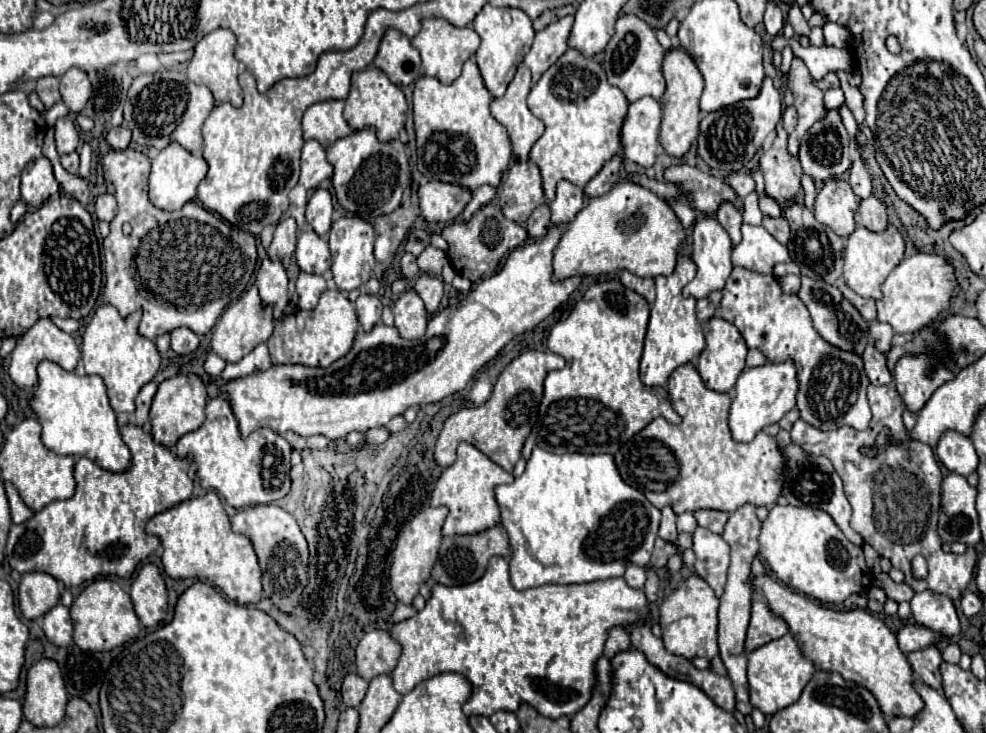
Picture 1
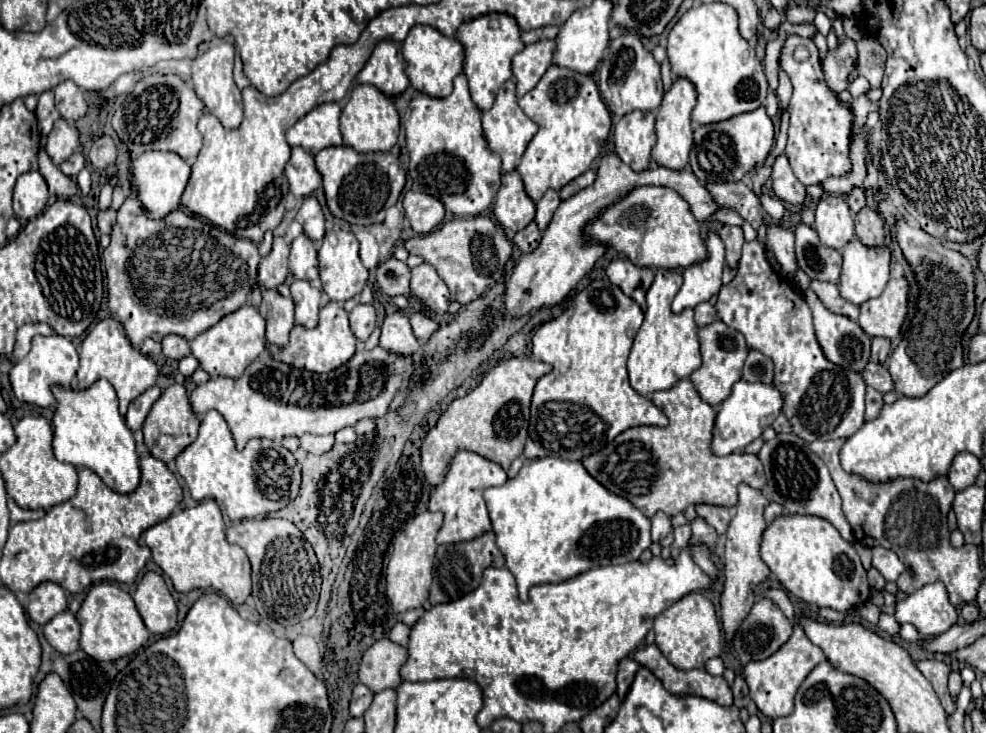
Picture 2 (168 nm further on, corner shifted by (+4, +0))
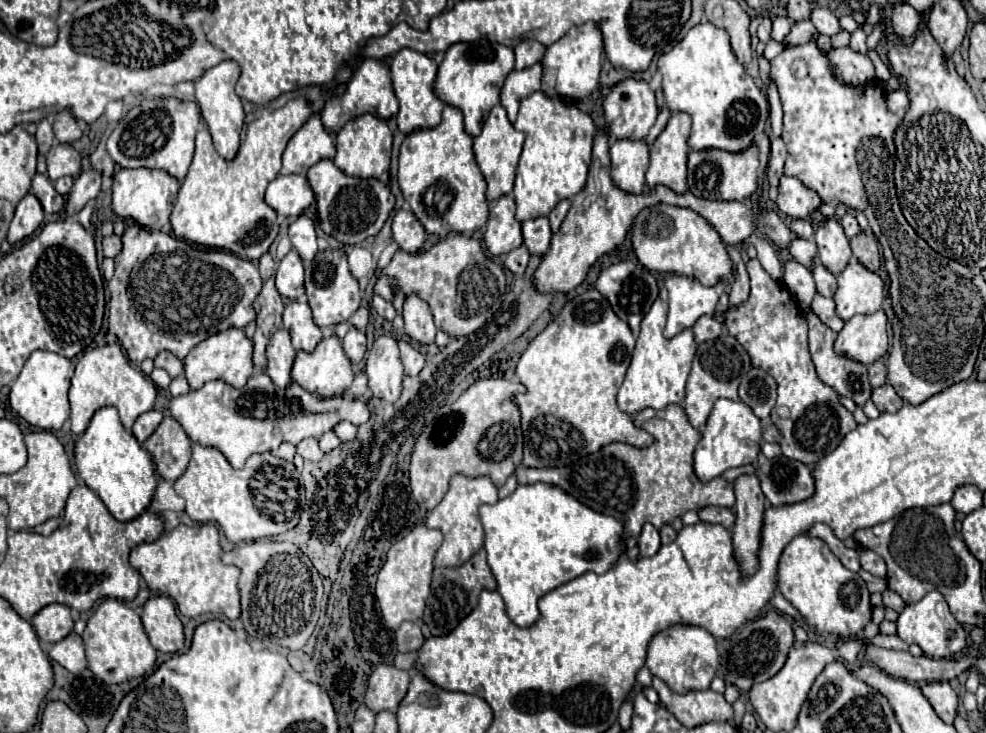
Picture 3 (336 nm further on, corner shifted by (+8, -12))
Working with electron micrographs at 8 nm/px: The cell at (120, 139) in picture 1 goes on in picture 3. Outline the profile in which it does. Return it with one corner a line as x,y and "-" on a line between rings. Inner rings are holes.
93,168
83,170
79,174
79,178
75,178
73,190
69,192
69,200
67,200
67,212
69,212
69,216
75,214
77,210
81,210
99,192
101,192
101,172
93,170

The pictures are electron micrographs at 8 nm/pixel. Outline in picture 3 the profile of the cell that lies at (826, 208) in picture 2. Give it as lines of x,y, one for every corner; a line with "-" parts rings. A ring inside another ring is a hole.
825,218
823,222
819,222
815,228
815,242
819,260
837,276
851,258
851,246
839,220

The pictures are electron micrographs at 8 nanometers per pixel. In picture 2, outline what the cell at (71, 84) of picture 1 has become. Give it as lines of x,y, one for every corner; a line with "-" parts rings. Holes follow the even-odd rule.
67,80
67,82
59,84
59,88
55,88
55,106
57,106
61,118
65,118
67,122
75,122
75,120
83,118
87,112
85,94
71,80

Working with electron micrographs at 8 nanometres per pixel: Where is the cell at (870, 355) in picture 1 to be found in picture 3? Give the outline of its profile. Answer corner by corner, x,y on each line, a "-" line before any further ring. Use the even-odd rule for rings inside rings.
883,384
883,388
875,388
871,392
871,400
879,408
879,412
897,412
903,406
903,400
895,394
891,384

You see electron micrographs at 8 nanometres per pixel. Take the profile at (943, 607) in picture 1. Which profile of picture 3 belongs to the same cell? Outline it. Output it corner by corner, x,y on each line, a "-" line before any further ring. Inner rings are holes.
929,592
923,600
905,606
905,610
897,618
897,636
907,644
919,644
921,650
929,658
951,658
963,652
967,646
967,632
963,626
951,616
947,602
943,600
941,592

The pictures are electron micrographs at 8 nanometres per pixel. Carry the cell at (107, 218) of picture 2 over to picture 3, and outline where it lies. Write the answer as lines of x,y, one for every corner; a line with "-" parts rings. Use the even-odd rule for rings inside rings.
115,234
105,236
105,238
103,238
103,254
105,254
107,258
115,258
119,252
121,252
121,238
115,236

